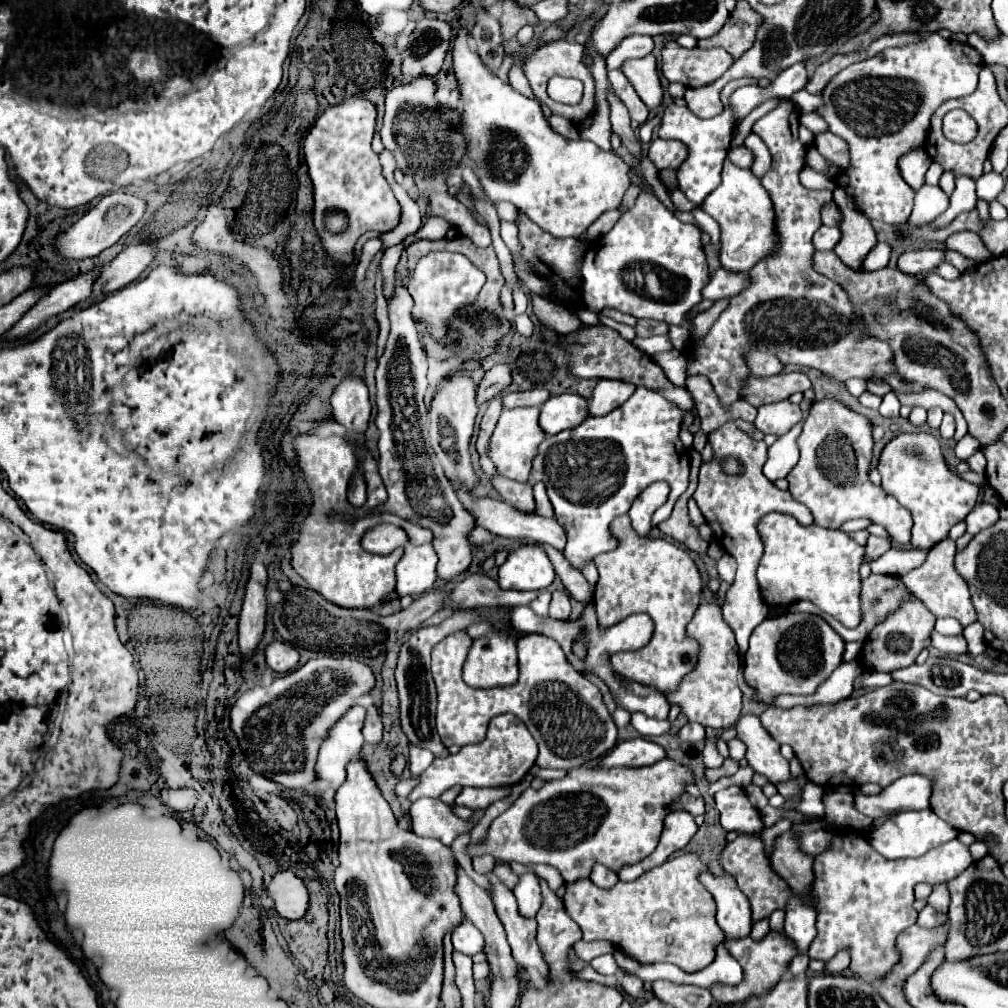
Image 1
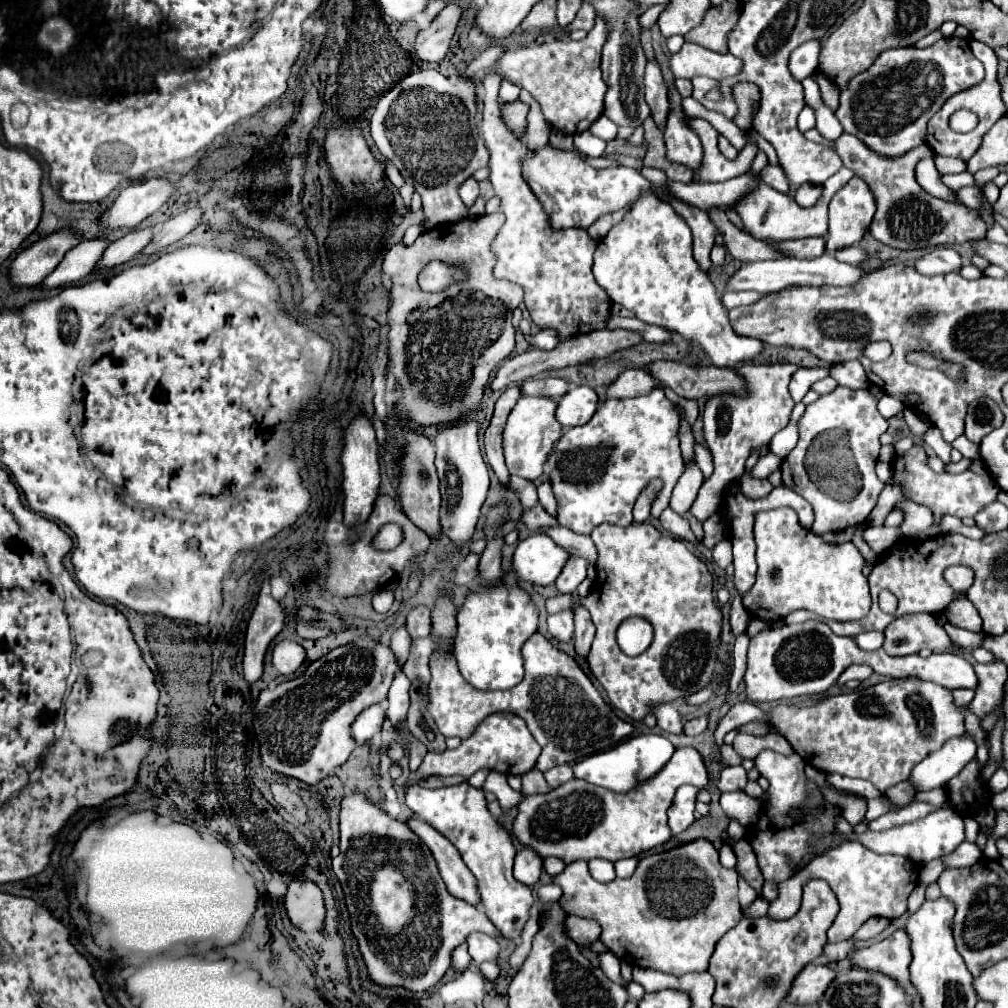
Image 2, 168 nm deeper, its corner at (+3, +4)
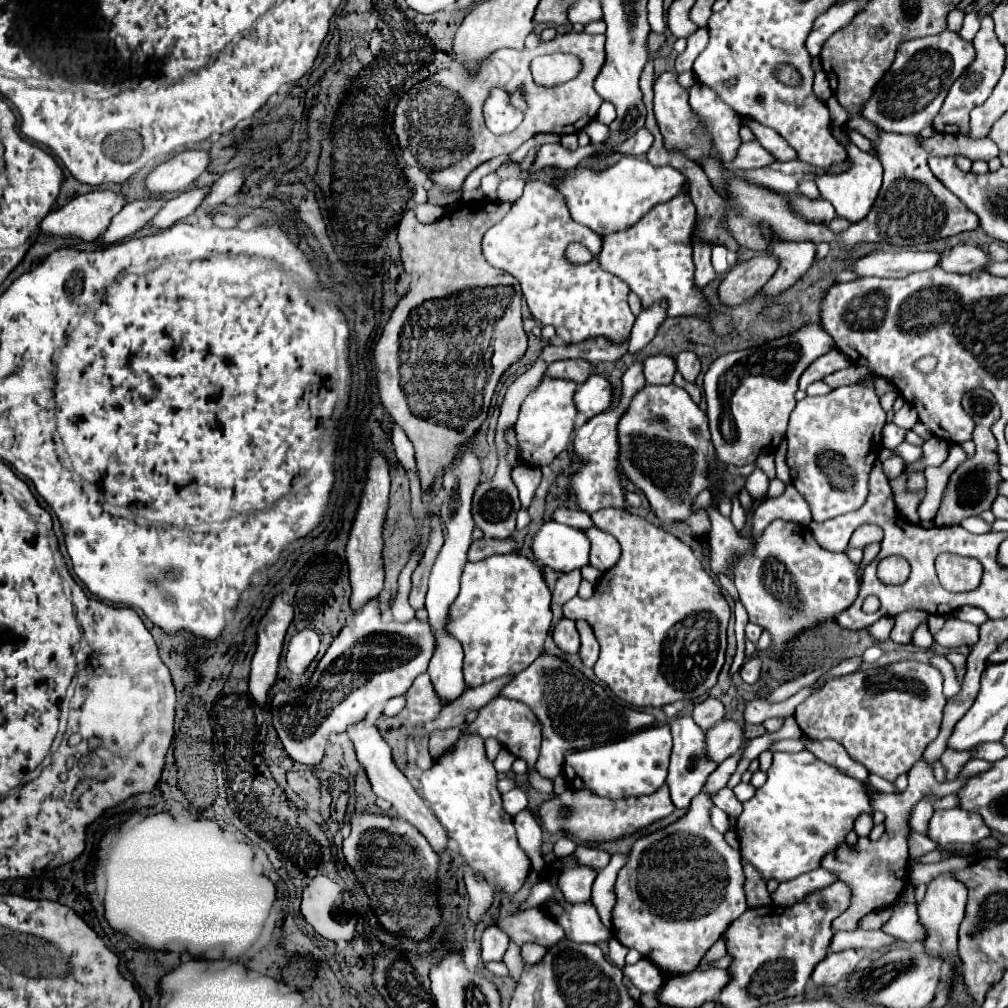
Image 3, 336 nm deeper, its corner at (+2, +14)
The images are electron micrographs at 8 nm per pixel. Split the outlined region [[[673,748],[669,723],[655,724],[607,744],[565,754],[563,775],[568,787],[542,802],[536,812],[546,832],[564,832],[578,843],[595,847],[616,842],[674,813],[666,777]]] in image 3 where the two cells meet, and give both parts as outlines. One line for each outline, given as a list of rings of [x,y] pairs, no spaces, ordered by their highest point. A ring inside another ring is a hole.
[[[669,723],[655,724],[607,744],[565,754],[563,775],[573,790],[587,789],[610,799],[639,797],[659,790],[666,783],[673,738]]]
[[[665,783],[655,793],[620,799],[597,796],[587,789],[573,790],[565,787],[560,794],[542,802],[541,805],[536,815],[546,832],[550,834],[564,832],[578,843],[591,847],[628,838],[638,830],[670,816],[675,810],[669,794],[669,786]]]

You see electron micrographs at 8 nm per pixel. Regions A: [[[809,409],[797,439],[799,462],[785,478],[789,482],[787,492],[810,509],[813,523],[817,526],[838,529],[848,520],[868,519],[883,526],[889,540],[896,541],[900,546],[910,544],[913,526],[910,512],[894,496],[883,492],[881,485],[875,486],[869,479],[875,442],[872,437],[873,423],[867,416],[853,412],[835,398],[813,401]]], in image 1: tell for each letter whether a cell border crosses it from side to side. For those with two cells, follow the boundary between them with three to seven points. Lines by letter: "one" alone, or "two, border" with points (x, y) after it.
A: one

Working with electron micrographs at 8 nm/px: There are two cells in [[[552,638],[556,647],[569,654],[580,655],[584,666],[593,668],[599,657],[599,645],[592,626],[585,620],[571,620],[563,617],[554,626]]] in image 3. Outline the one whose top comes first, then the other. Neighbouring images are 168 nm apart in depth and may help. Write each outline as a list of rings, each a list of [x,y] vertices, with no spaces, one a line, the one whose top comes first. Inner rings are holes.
[[[563,617],[554,626],[552,638],[556,647],[569,654],[576,654],[580,649],[579,633],[576,629],[576,621],[571,618]]]
[[[578,620],[576,621],[576,629],[580,640],[578,655],[580,655],[584,666],[593,668],[599,657],[599,645],[592,626],[589,626],[589,623],[585,622],[585,620]]]

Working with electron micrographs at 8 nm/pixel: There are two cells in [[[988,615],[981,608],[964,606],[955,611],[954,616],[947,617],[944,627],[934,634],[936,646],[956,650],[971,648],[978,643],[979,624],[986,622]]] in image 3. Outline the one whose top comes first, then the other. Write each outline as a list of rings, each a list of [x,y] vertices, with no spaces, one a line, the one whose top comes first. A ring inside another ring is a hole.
[[[964,606],[959,608],[958,611],[954,613],[955,618],[963,620],[963,622],[971,622],[979,626],[980,623],[986,622],[988,620],[988,615],[981,608]]]
[[[955,616],[947,617],[944,627],[934,634],[933,640],[936,646],[956,650],[964,649],[960,646],[966,646],[965,649],[971,648],[978,643],[979,626],[971,622],[963,622]]]

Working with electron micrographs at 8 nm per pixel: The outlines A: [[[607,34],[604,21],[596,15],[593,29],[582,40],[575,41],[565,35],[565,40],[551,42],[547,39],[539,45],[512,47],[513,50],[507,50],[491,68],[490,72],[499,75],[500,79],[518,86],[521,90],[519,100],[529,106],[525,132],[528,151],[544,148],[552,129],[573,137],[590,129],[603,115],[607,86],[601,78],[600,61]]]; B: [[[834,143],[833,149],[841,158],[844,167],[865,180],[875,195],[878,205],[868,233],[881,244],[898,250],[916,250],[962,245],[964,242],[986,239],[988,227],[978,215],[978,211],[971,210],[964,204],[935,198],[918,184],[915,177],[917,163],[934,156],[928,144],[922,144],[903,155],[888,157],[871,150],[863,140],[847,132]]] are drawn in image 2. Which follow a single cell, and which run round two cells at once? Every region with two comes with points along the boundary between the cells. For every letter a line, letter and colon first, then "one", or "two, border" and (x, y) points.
A: two, border (521, 90), (525, 89), (532, 95), (538, 103), (542, 117), (552, 128)
B: one

